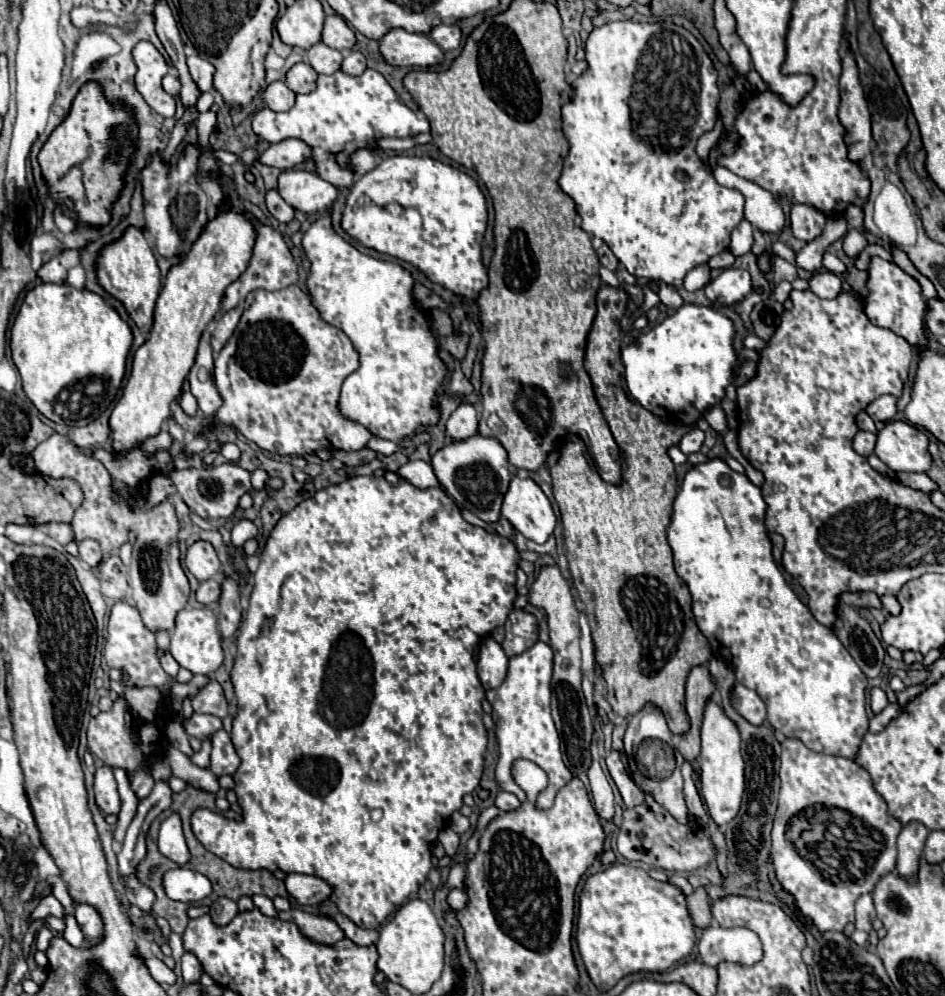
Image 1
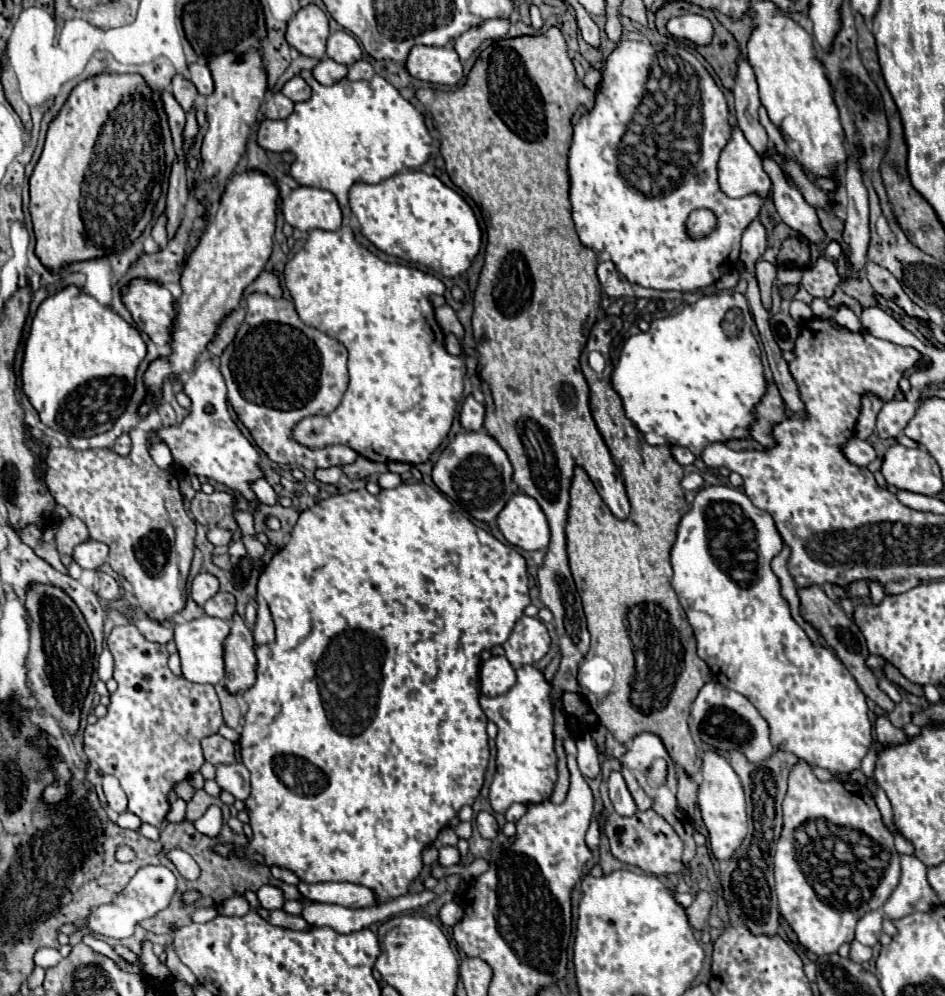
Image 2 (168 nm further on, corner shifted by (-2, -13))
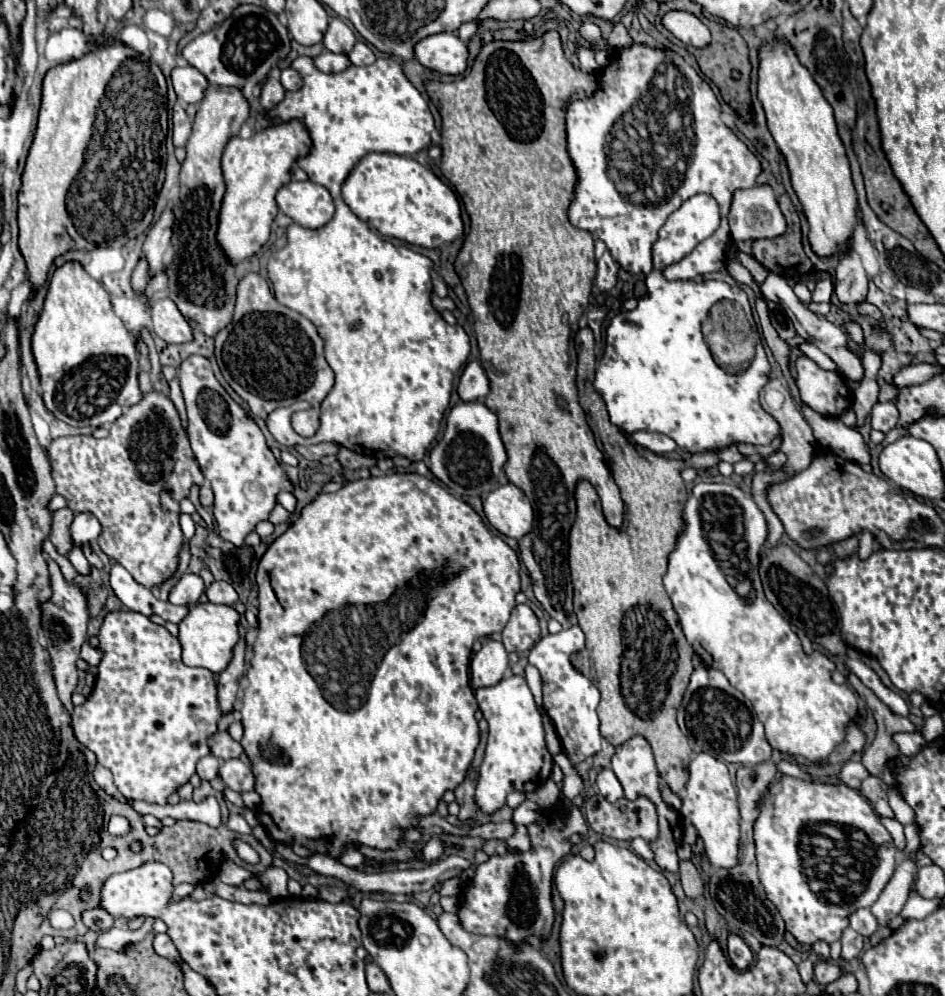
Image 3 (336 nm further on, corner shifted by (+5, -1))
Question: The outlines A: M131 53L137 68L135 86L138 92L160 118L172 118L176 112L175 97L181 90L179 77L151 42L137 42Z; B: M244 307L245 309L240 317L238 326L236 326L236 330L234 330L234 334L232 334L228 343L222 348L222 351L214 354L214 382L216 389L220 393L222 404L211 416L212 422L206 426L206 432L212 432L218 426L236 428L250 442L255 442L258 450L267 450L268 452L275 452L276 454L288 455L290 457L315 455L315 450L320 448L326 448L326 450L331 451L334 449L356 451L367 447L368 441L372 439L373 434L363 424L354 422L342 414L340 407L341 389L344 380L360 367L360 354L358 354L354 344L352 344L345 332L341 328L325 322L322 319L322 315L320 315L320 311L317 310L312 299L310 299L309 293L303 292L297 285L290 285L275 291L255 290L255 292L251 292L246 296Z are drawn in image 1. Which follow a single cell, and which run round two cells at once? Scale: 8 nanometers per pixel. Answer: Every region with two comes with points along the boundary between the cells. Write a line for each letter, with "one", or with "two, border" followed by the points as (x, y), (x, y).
A: two, border (170, 71), (162, 77), (160, 83), (163, 89), (174, 97)
B: one

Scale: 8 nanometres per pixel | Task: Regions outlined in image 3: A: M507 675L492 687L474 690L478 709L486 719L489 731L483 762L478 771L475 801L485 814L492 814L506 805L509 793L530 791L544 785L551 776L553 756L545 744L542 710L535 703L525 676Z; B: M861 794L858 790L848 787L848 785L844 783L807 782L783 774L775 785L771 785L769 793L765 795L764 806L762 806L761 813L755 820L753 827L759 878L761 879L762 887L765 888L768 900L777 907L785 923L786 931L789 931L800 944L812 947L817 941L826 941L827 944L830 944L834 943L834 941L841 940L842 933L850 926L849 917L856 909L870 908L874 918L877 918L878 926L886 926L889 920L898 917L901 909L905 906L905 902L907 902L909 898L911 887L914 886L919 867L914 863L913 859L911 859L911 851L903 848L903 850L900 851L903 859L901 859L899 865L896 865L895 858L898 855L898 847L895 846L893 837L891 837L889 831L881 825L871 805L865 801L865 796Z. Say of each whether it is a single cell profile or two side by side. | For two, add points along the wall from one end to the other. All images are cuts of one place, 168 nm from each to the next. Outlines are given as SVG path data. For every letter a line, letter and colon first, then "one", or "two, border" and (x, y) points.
A: one
B: two, border (896, 865), (882, 891), (870, 907)

